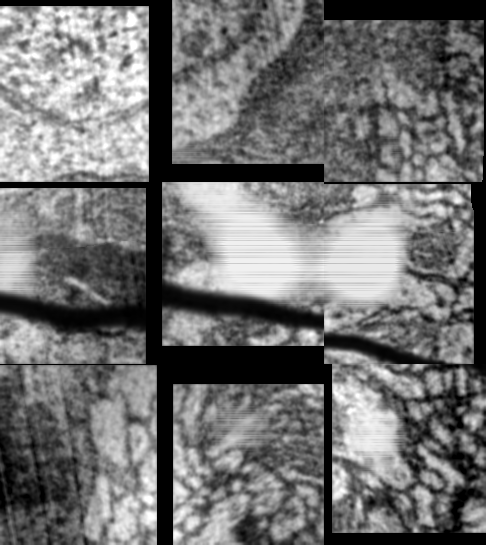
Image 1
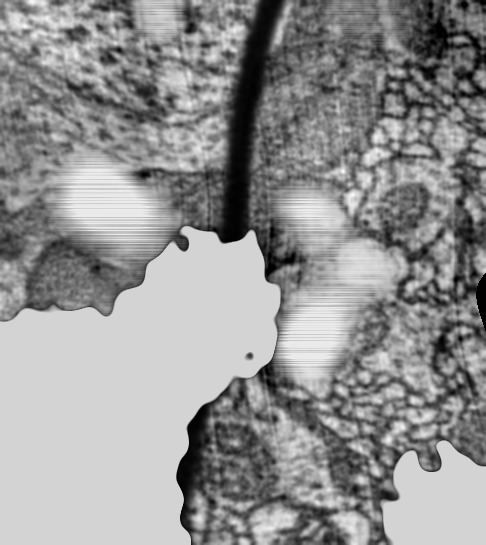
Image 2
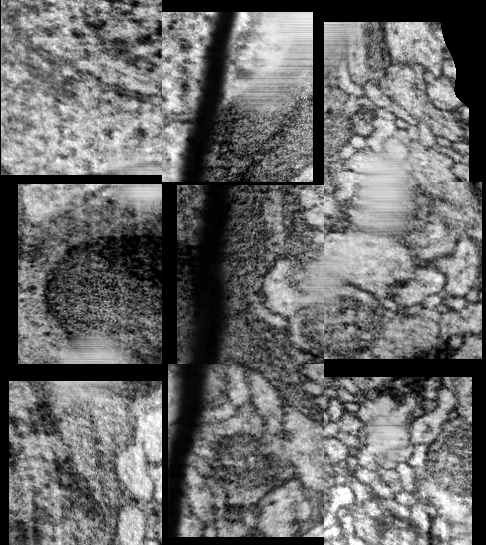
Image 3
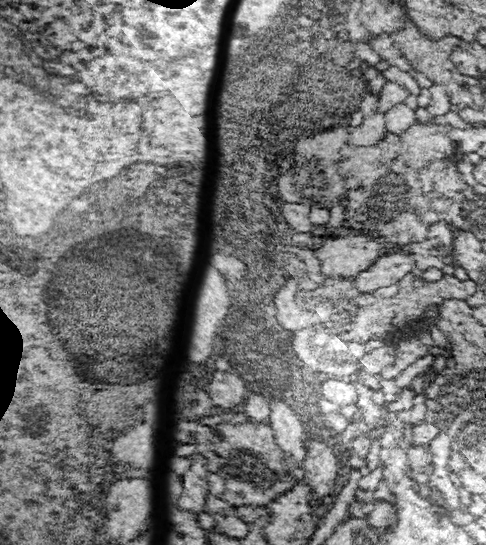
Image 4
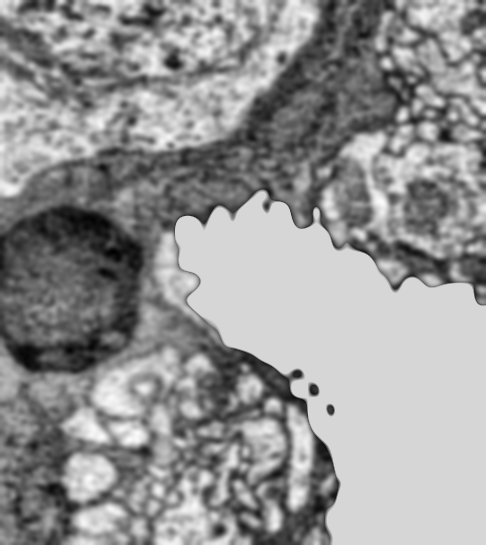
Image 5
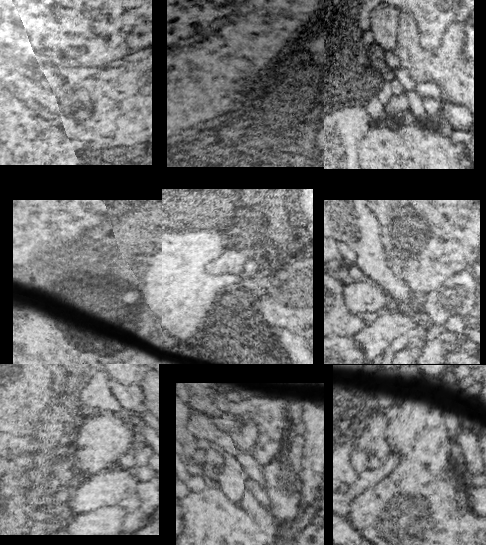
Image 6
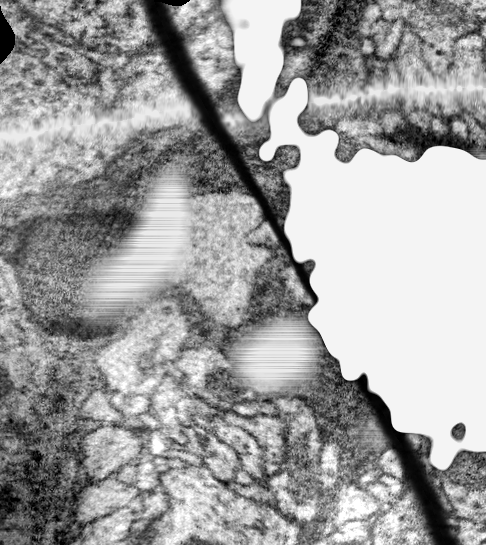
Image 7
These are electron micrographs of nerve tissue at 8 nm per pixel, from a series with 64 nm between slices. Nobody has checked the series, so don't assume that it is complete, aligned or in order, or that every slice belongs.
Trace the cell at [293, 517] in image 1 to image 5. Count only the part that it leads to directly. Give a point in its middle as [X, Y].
[240, 490]

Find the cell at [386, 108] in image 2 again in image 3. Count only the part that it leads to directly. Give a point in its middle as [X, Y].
[362, 122]

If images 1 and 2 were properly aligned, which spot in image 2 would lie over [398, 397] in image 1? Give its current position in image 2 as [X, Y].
[331, 431]

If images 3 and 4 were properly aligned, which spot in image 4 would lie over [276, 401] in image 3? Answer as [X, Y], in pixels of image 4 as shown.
[292, 419]

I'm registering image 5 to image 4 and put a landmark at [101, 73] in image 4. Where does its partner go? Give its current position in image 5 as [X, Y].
[79, 61]

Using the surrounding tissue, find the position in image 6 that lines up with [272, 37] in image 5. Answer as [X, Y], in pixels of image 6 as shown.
[267, 14]

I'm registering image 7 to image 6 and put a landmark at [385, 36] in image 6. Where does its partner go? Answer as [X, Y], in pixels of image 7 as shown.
[389, 53]

